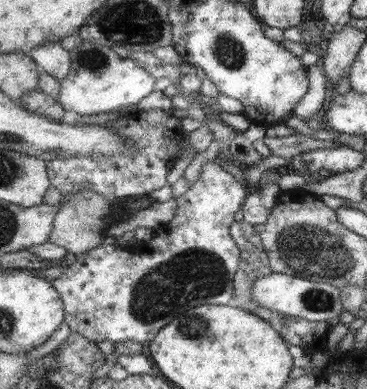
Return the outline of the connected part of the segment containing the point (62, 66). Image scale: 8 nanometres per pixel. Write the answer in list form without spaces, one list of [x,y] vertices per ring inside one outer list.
[[[59,42],[40,45],[29,54],[42,68],[53,77],[66,79],[72,71],[71,51],[66,50]]]

